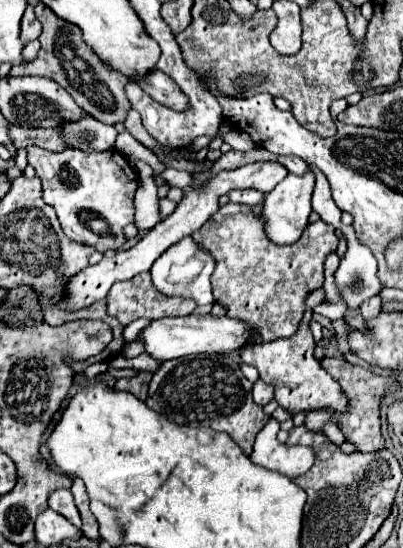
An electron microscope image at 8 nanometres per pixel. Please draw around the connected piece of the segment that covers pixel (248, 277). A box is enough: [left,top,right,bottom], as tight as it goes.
[192,203,338,341]

